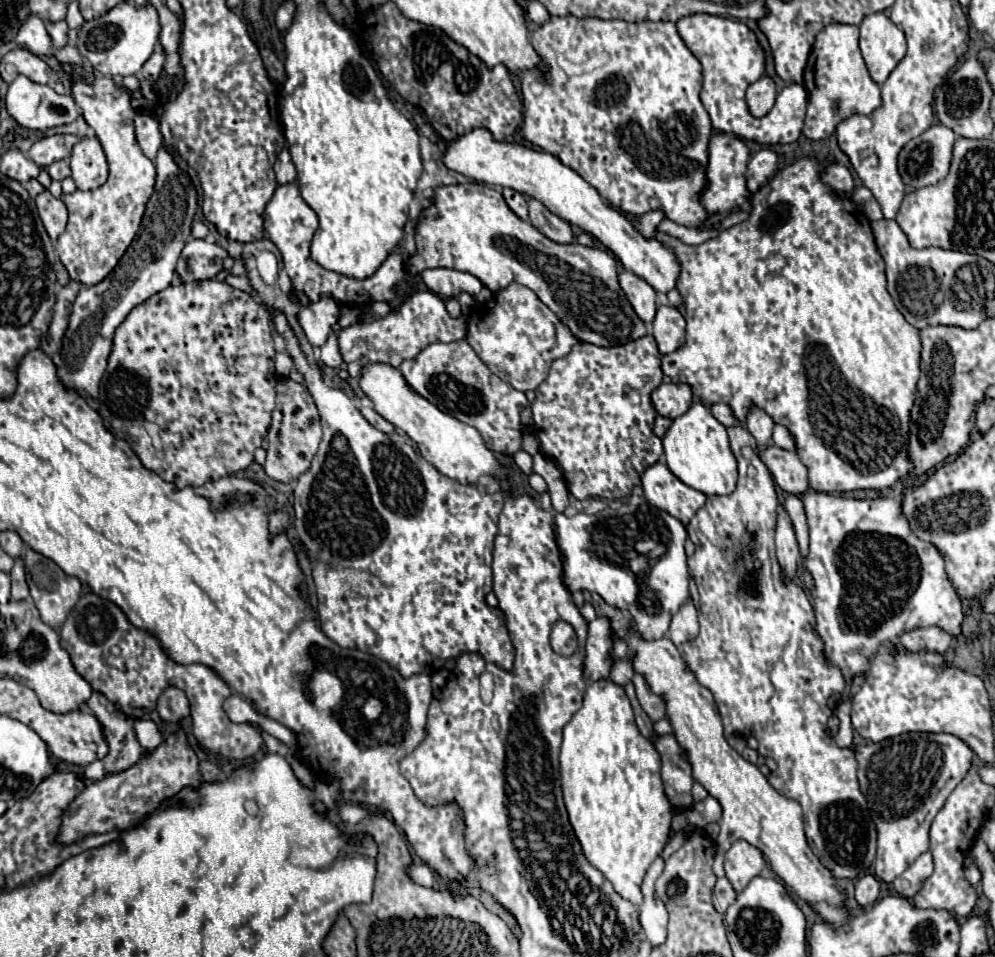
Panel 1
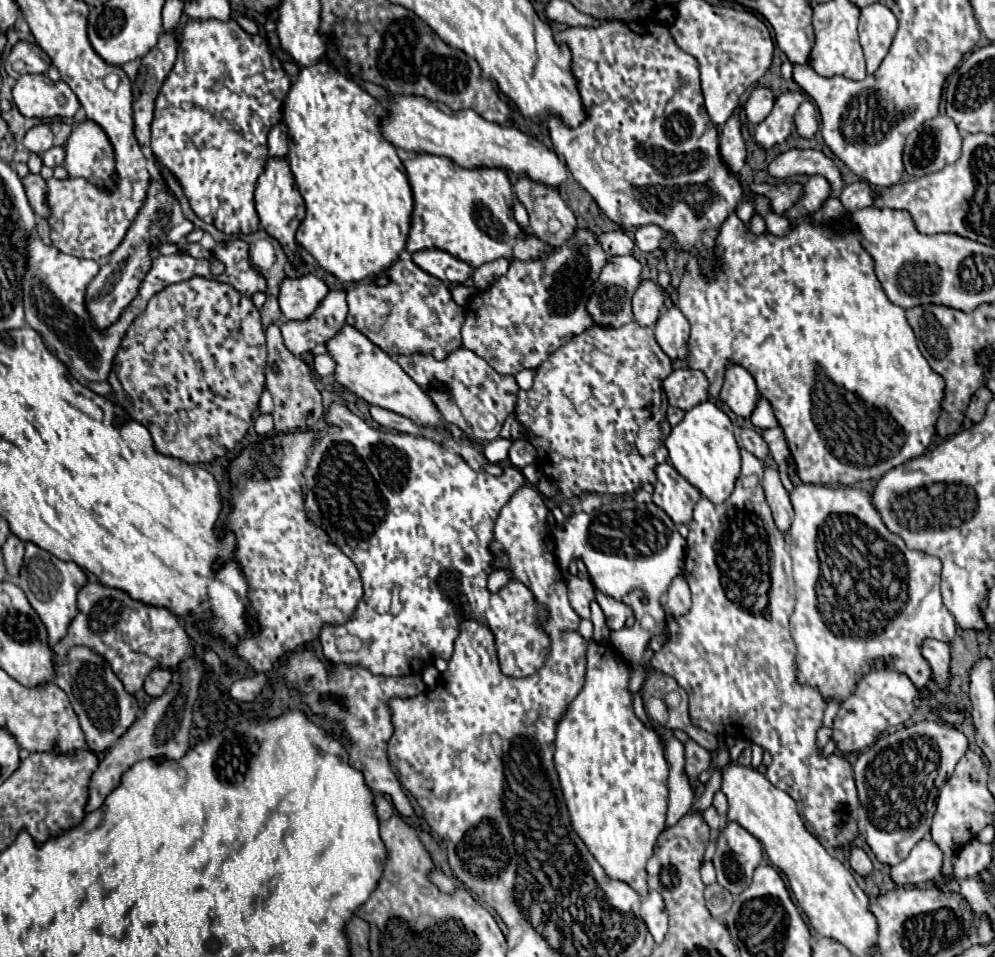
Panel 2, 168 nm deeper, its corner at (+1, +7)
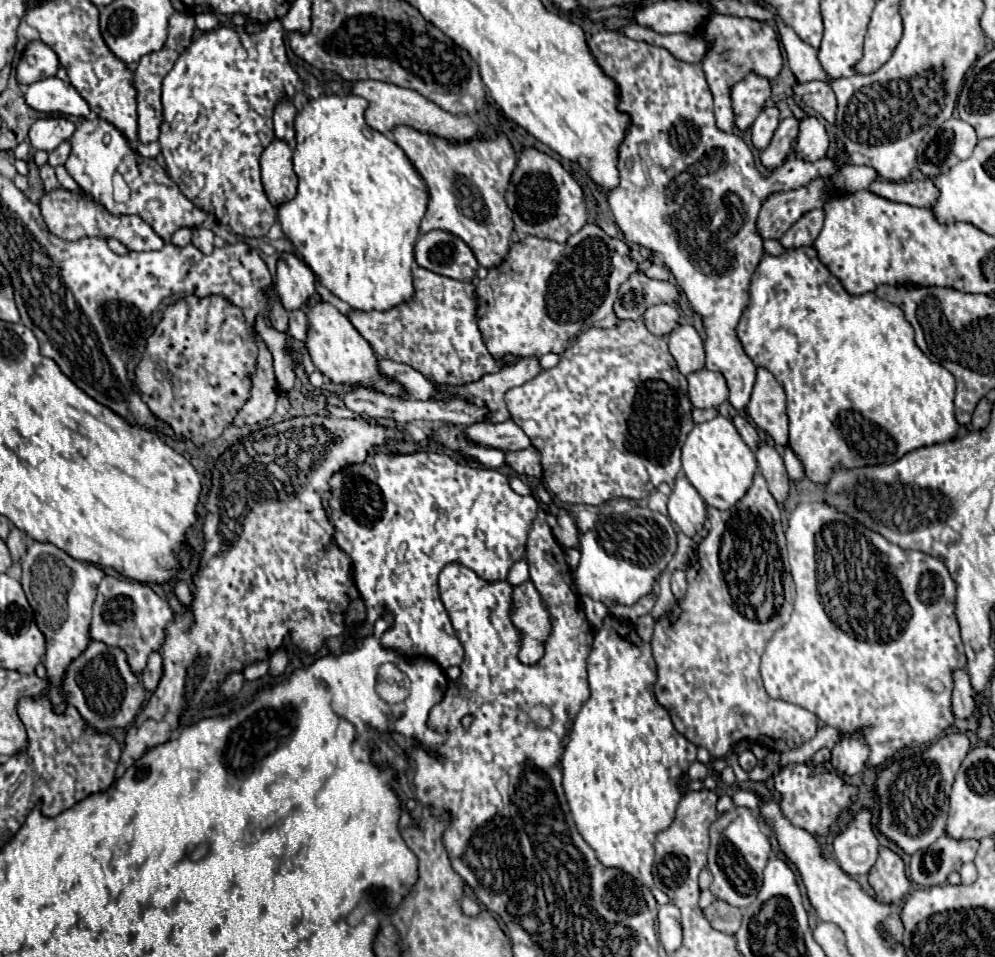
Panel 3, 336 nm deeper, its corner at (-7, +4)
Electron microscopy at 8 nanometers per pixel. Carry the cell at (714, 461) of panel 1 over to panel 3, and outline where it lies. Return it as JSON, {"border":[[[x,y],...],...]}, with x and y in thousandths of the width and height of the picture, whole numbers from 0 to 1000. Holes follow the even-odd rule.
{"border":[[[722,433],[712,441],[699,443],[691,454],[685,466],[685,491],[693,506],[710,522],[710,527],[732,533],[750,516],[752,508],[756,506],[756,497],[760,493],[760,479],[758,472],[752,470],[752,466],[744,458],[738,441],[732,435]]]}

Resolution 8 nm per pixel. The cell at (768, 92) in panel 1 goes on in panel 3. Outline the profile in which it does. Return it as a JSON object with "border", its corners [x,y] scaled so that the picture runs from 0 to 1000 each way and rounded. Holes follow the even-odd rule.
{"border":[[[770,111],[762,119],[762,123],[756,130],[756,150],[762,157],[768,157],[772,153],[778,136],[782,134],[782,127],[784,127],[784,117],[782,117],[780,111]]]}

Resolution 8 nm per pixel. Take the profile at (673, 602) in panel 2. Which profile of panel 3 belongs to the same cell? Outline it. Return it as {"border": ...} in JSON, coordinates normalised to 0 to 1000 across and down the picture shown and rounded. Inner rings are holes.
{"border":[[[679,596],[675,600],[675,621],[679,627],[689,625],[689,617],[691,617],[691,608],[689,608],[689,600],[687,596]]]}

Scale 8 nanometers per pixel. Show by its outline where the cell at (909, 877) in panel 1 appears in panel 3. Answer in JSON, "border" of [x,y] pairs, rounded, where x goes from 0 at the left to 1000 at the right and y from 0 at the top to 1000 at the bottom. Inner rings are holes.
{"border":[[[949,871],[933,888],[923,888],[921,892],[917,892],[917,899],[915,899],[915,905],[913,905],[915,907],[915,917],[925,926],[949,924],[953,913],[965,909],[965,905],[969,901],[977,901],[981,890],[983,890],[983,878],[959,878],[959,876],[953,876]]]}

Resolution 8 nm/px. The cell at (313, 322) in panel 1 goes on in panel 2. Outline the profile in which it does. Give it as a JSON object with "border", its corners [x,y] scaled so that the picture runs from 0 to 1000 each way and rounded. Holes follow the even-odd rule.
{"border":[[[310,285],[304,289],[285,289],[281,296],[281,325],[285,333],[308,333],[328,310],[330,300],[324,292]]]}

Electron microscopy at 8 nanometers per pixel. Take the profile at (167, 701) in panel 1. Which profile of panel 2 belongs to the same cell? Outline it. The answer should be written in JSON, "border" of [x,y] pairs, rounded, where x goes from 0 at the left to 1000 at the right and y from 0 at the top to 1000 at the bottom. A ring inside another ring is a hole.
{"border":[[[157,697],[149,703],[149,707],[145,710],[145,722],[151,728],[161,728],[165,724],[165,720],[171,716],[171,701]]]}

